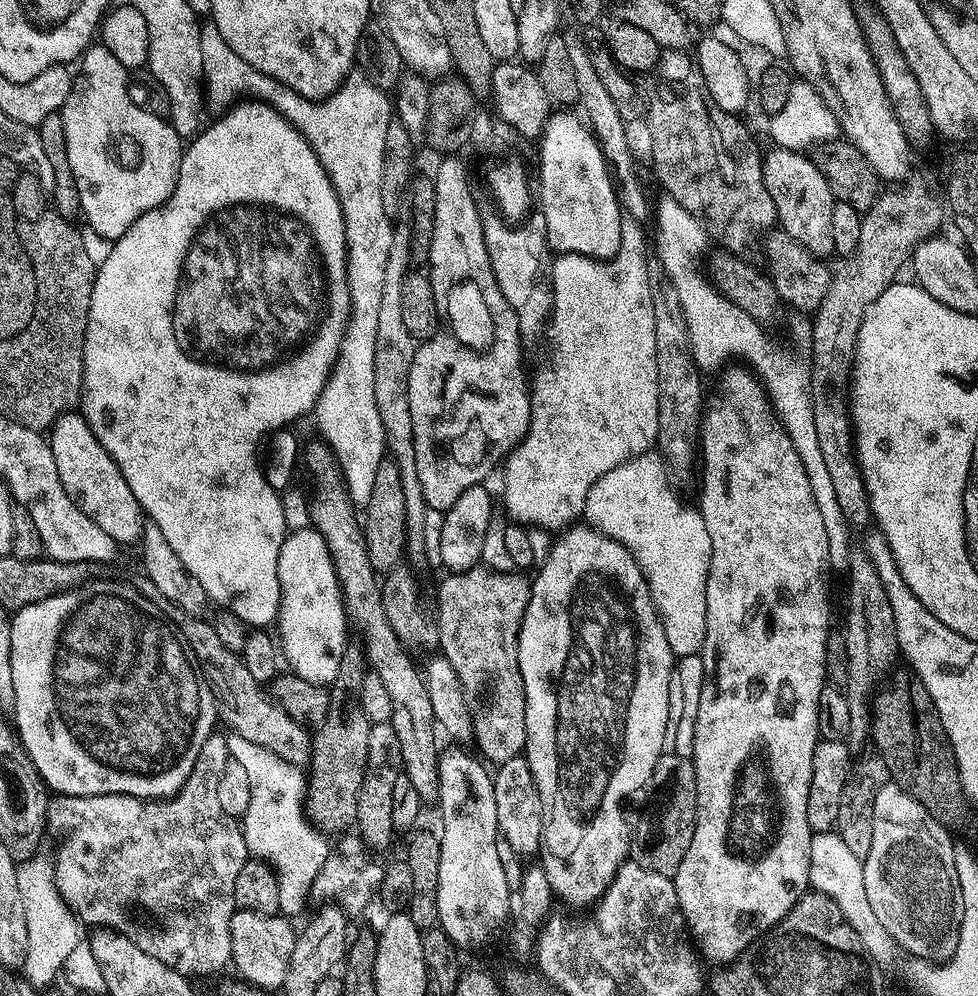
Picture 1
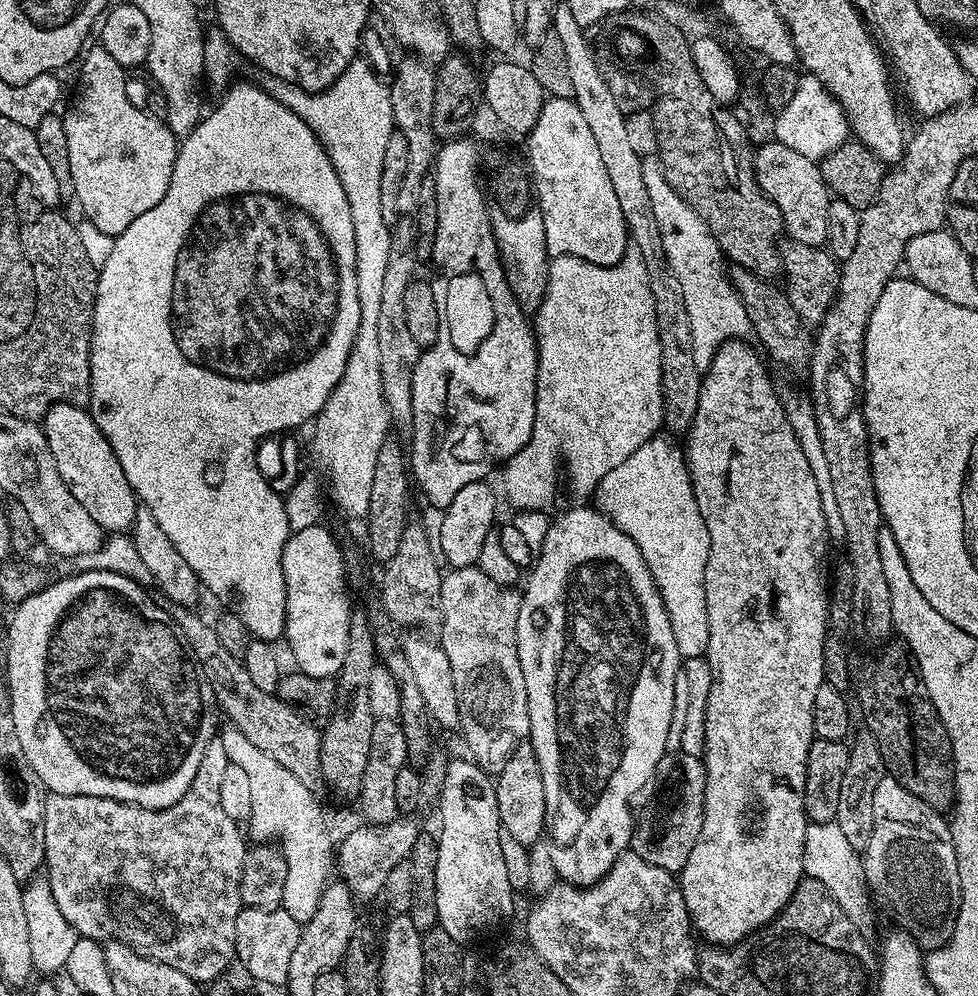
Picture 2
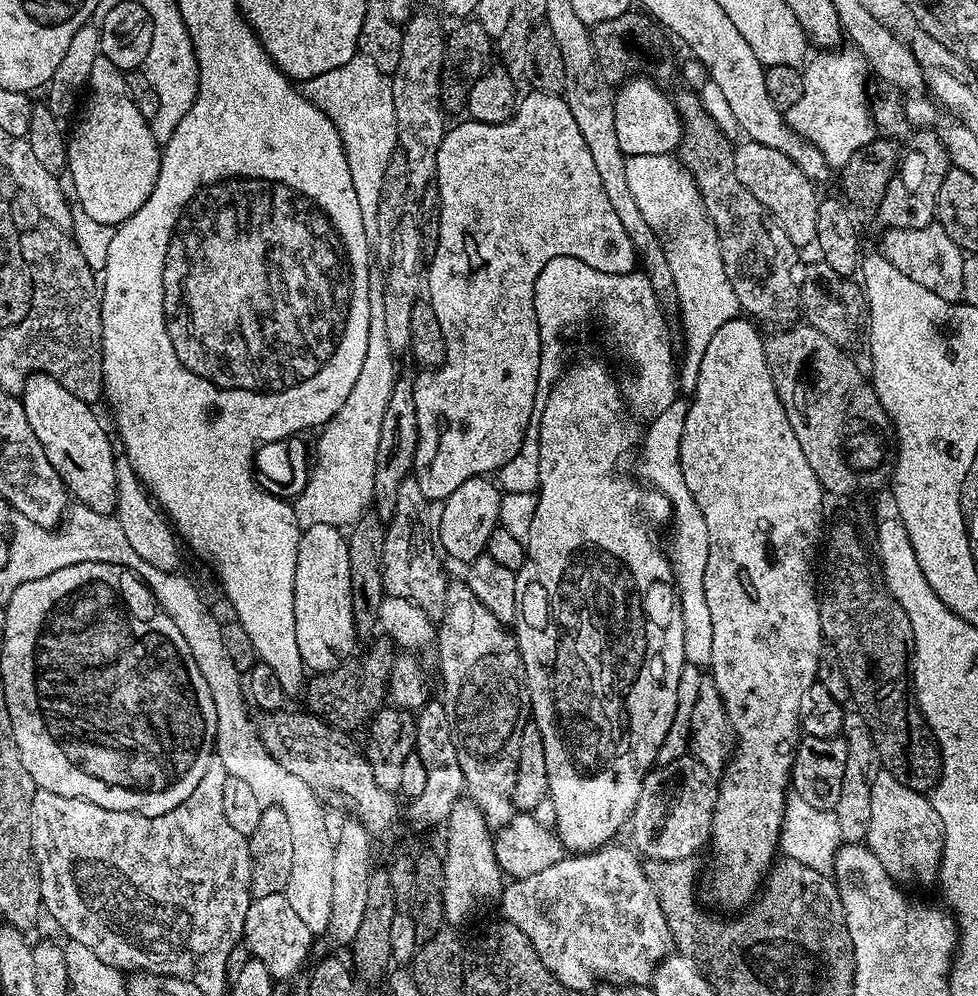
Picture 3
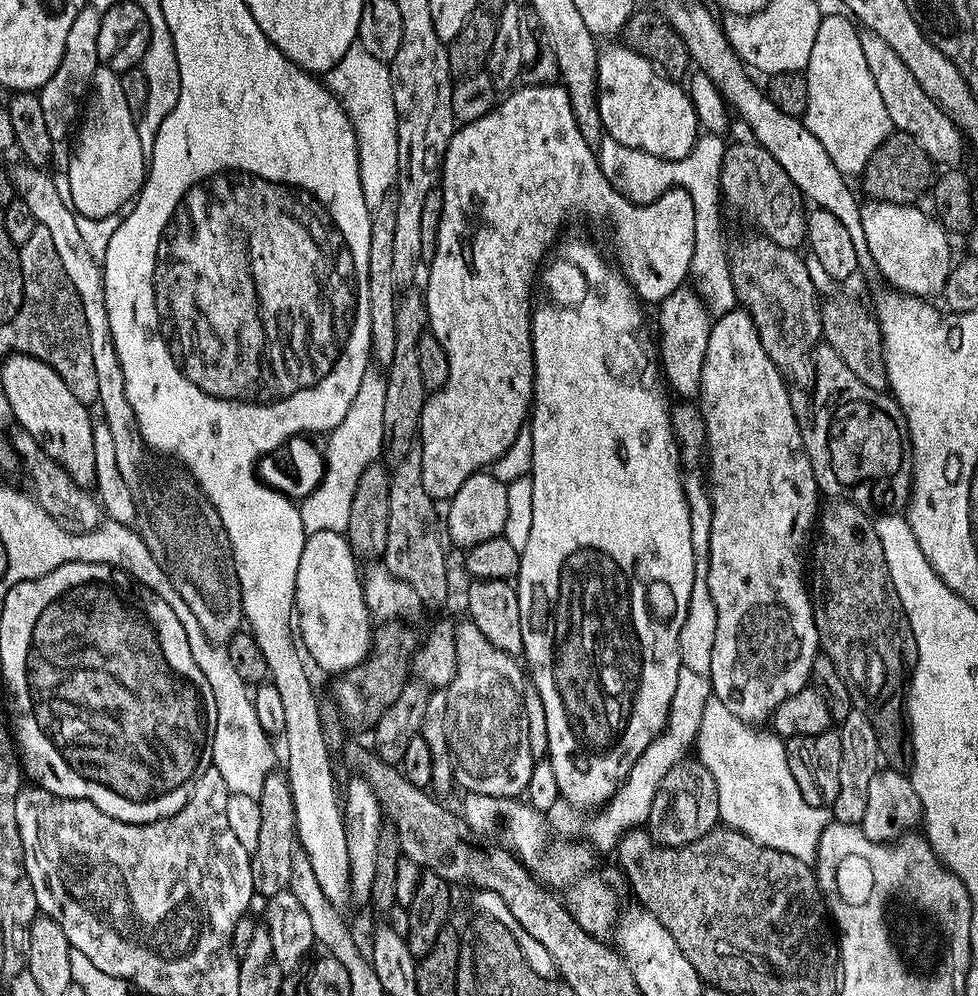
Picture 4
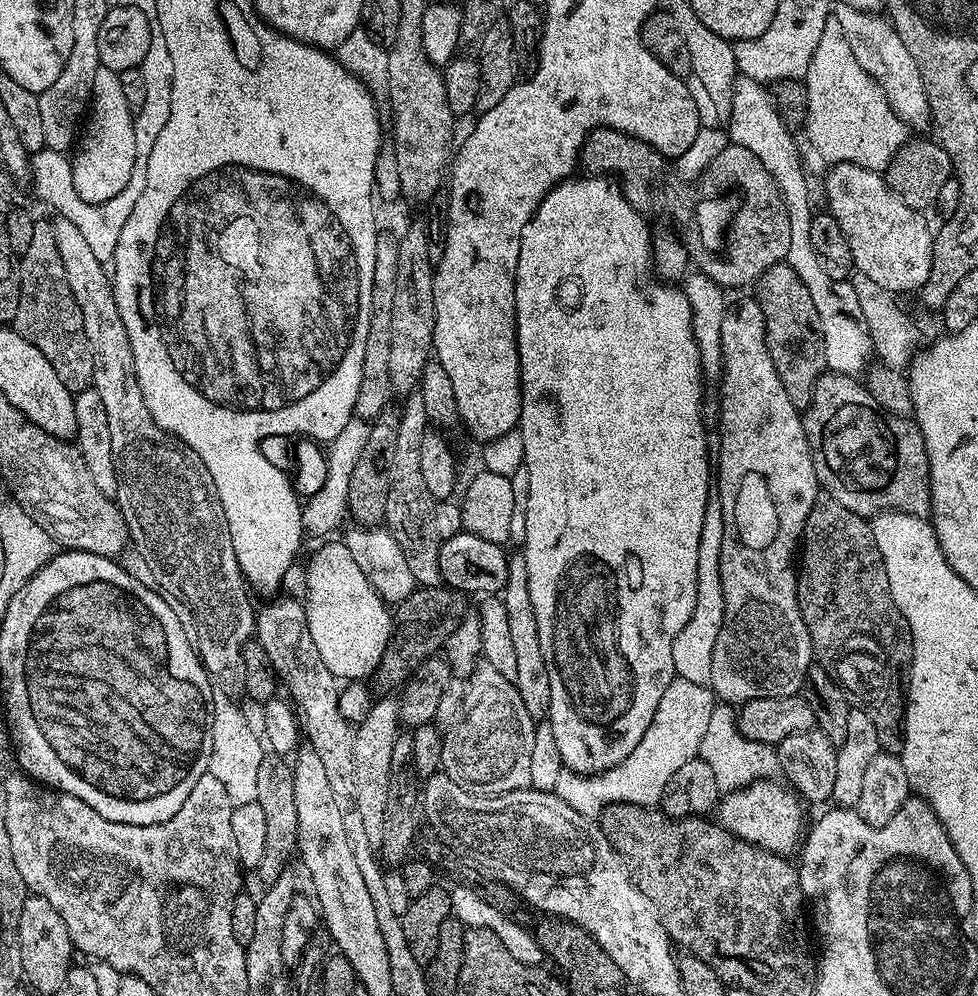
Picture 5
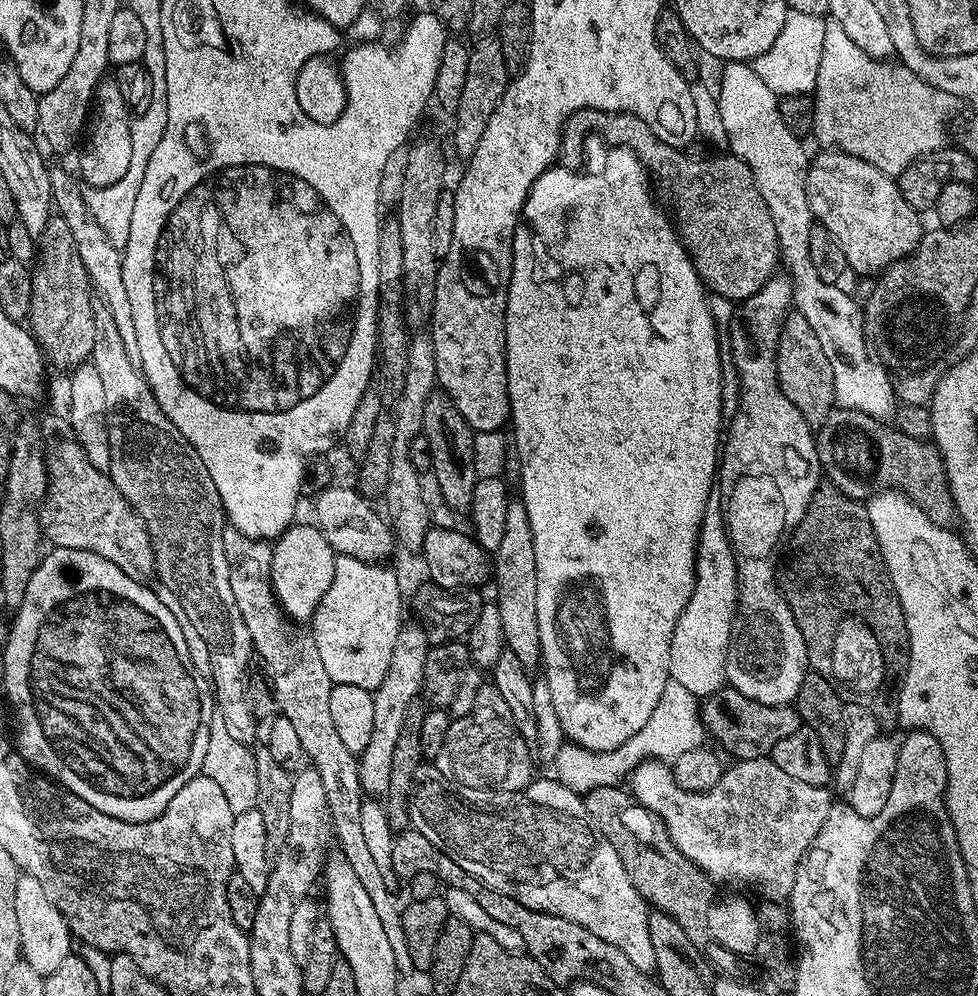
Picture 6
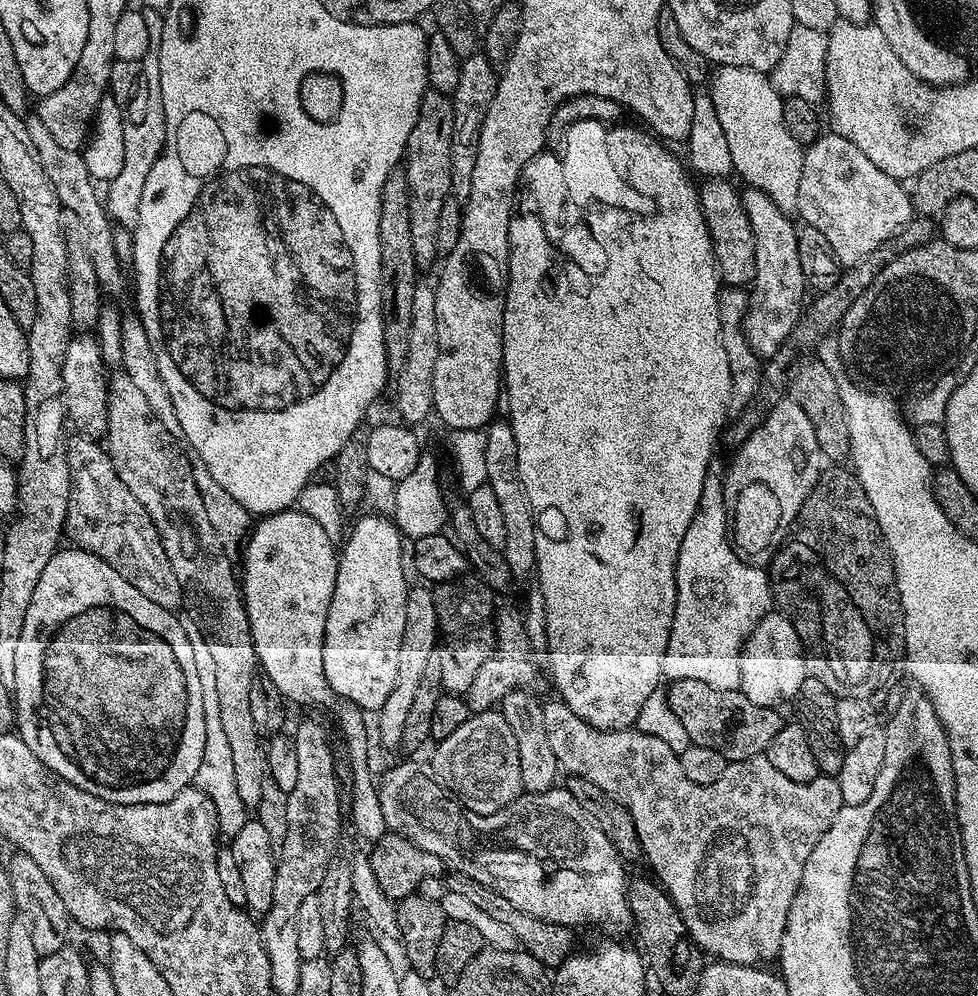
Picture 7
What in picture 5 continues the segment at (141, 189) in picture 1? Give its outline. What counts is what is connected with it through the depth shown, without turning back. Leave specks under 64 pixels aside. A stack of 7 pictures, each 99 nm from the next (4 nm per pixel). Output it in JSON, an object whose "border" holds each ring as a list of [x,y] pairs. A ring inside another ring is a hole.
{"border":[[[101,68],[94,73],[92,98],[86,112],[86,123],[78,140],[81,152],[71,157],[70,171],[74,190],[88,204],[101,204],[126,187],[134,170],[134,114],[126,106],[120,73]]]}

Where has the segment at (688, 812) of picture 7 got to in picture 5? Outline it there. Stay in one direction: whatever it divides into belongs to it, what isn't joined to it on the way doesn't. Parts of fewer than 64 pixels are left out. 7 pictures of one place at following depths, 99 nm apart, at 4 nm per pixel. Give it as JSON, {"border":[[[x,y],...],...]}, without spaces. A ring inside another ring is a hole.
{"border":[[[768,778],[755,780],[746,788],[738,788],[727,793],[718,804],[718,813],[720,812],[718,824],[739,840],[745,840],[755,848],[765,848],[767,852],[777,854],[788,854],[792,847],[795,849],[801,843],[802,833],[806,828],[803,808],[805,805],[791,787],[783,783],[771,784],[772,782]]]}

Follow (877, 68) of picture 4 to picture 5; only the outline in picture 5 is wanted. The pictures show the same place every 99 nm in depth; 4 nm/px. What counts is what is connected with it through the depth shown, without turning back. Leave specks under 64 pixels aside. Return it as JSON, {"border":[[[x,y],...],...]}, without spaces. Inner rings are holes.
{"border":[[[840,2],[837,7],[835,5],[832,16],[842,26],[843,38],[849,43],[858,66],[874,78],[876,85],[883,90],[884,97],[898,118],[902,118],[904,124],[913,129],[920,127],[924,120],[929,121],[931,110],[921,71],[918,70],[917,62],[911,57],[910,50],[903,45],[902,38],[898,37],[897,30],[891,21],[879,13],[858,10],[847,2]]]}

